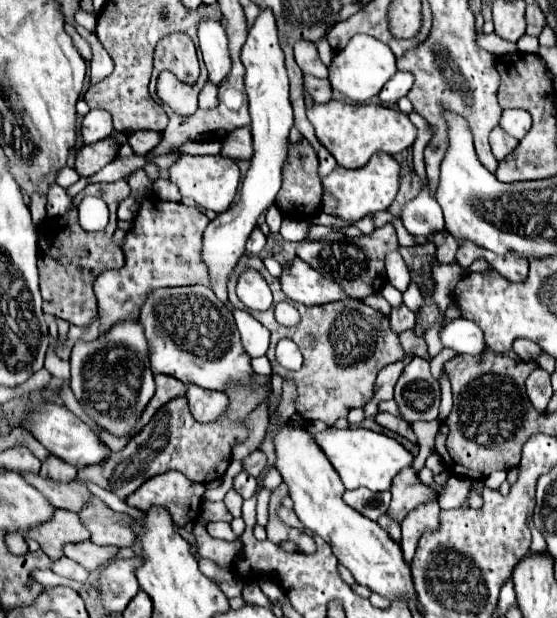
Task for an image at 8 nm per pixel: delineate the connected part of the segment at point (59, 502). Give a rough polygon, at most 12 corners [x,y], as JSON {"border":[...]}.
{"border":[[27,473],[25,481],[57,509],[79,513],[91,491],[79,481],[65,485]]}

